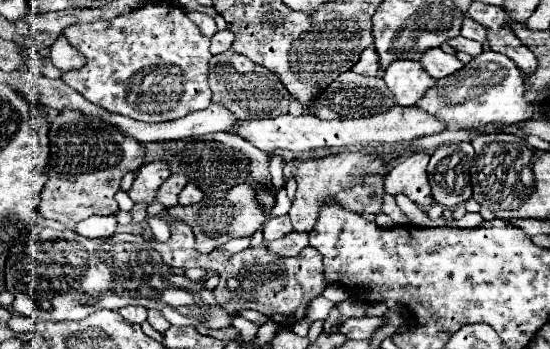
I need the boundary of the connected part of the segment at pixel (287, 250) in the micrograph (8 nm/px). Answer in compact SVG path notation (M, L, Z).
M289 233L283 239L277 239L277 241L269 243L267 249L275 255L281 255L281 257L293 257L307 245L309 245L307 233Z

